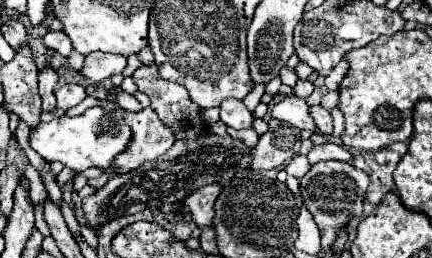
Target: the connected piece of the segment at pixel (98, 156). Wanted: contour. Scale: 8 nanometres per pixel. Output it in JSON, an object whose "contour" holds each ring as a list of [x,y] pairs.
{"contour":[[[91,107],[77,117],[59,117],[49,123],[39,123],[29,131],[31,147],[49,163],[59,161],[69,169],[85,171],[89,167],[107,169],[117,153],[121,153],[131,139],[131,129],[123,121],[121,109],[113,113],[105,113],[101,107]]]}

